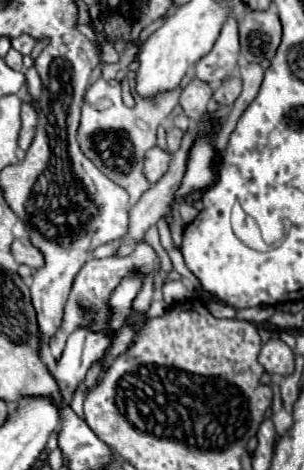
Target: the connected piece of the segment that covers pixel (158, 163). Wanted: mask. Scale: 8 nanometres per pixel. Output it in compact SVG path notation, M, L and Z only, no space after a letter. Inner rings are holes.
M158 146L150 148L146 152L146 156L144 156L144 176L146 176L146 180L150 184L158 182L164 176L164 172L168 170L168 162L170 162L170 154L168 152L160 150Z

